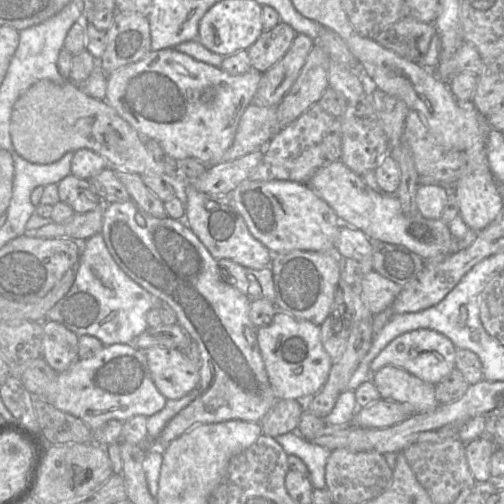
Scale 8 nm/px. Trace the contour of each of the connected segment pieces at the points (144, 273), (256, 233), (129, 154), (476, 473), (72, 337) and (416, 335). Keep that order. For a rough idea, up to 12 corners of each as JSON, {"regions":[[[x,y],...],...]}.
{"regions":[[[131,199],[101,233],[201,354],[199,394],[155,449],[196,425],[259,423],[278,399],[251,301],[186,223]],[[306,183],[229,194],[275,253],[334,252],[341,221]],[[72,81],[13,105],[15,151],[52,164],[86,148],[116,171],[159,176],[143,137]],[[483,435],[465,446],[477,482],[491,480],[490,459],[497,444]],[[42,324],[42,358],[56,373],[79,357],[79,336]],[[418,329],[373,359],[373,374],[394,366],[435,387],[455,368],[444,335]]]}

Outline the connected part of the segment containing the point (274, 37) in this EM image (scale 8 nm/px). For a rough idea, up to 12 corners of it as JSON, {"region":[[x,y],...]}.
{"region":[[281,21],[246,50],[252,69],[266,72],[286,54],[294,29]]}

